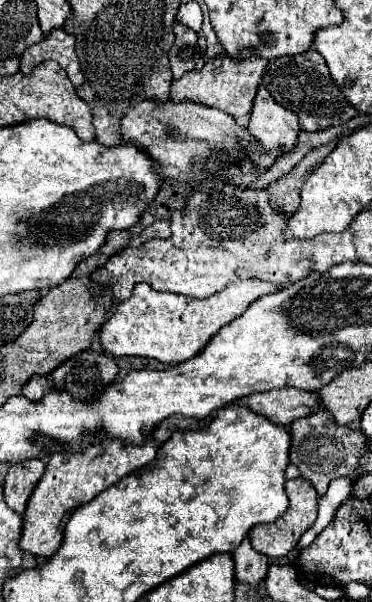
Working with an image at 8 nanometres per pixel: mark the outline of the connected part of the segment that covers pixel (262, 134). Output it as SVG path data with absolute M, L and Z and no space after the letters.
M261 85L257 91L257 99L253 101L249 133L259 141L259 145L267 153L275 149L289 153L297 147L301 127L297 113L275 103L265 85Z

